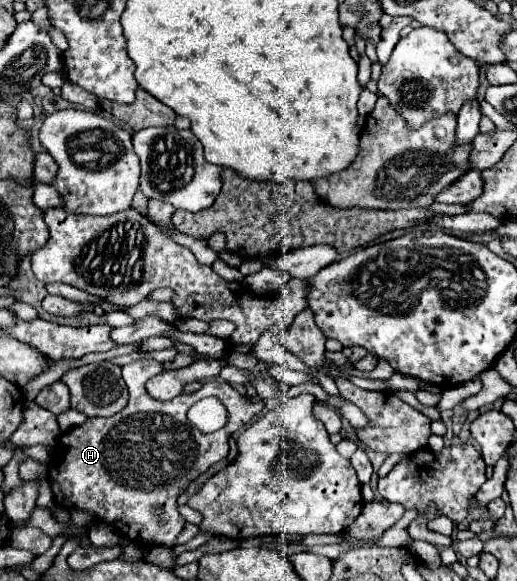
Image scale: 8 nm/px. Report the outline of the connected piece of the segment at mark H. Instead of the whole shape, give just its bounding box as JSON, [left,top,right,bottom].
[50,359,265,549]

